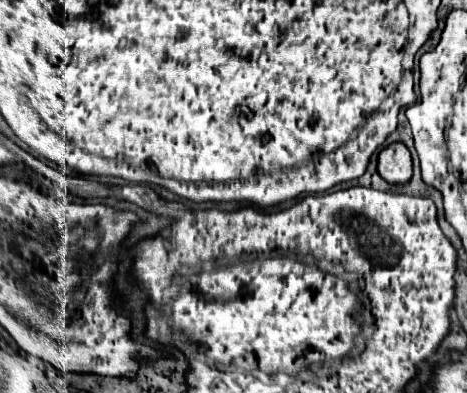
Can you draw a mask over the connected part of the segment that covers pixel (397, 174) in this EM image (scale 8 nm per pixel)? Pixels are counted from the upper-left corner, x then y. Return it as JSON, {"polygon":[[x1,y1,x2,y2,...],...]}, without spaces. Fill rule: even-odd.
{"polygon":[[395,142,379,152,379,164,377,164,379,176,389,184,405,184,409,182,413,174,413,162,411,152,405,144]]}

